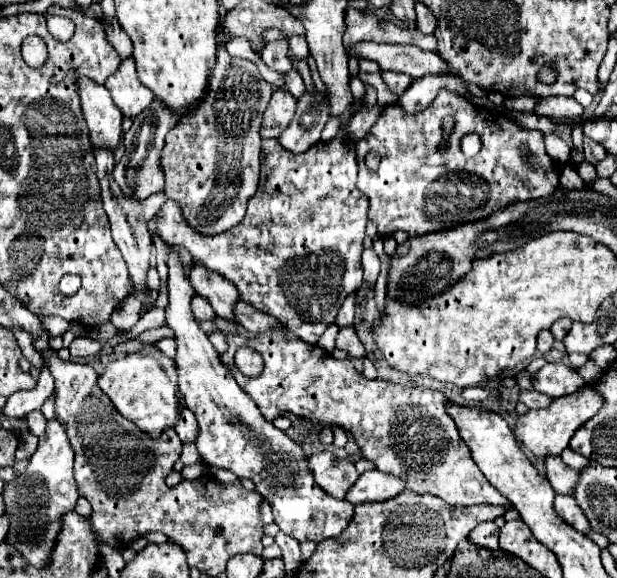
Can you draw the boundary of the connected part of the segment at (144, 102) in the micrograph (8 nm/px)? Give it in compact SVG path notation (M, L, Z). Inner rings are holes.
M132 58L122 60L118 72L110 74L104 86L110 90L114 104L122 110L124 116L138 116L154 100L154 94L150 94L150 90L138 80Z

